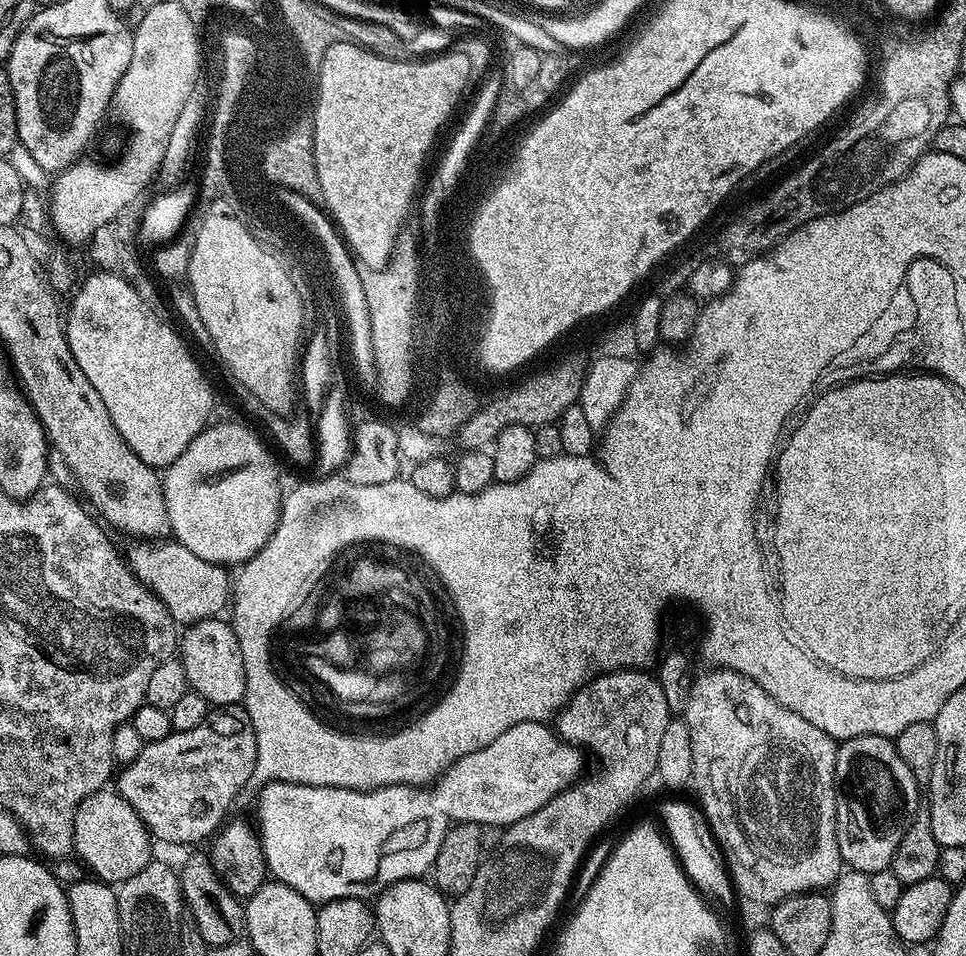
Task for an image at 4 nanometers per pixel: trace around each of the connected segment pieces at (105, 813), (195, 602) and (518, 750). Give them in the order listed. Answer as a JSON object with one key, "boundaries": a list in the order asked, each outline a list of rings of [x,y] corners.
{"boundaries":[[[[101,790],[90,794],[80,803],[74,814],[75,855],[77,857],[80,855],[78,857],[79,863],[87,871],[89,868],[92,871],[89,873],[95,879],[102,880],[106,884],[119,886],[126,883],[130,878],[134,878],[134,874],[138,874],[138,870],[142,870],[142,866],[146,866],[153,860],[152,847],[154,847],[154,841],[148,835],[148,827],[144,825],[142,818],[138,818],[134,806],[130,806],[130,802],[126,802],[126,798],[115,790]]],[[[172,538],[158,540],[137,539],[126,551],[128,566],[134,575],[166,606],[179,625],[196,624],[200,620],[215,619],[230,604],[230,572],[223,564],[211,564],[198,554],[190,554],[186,546]]],[[[518,722],[518,726],[510,726],[490,746],[482,746],[470,754],[454,761],[449,768],[444,769],[431,784],[427,786],[417,786],[414,784],[391,784],[385,788],[374,788],[371,792],[359,792],[357,788],[335,788],[334,786],[302,786],[301,784],[291,784],[290,782],[272,781],[271,784],[263,785],[259,789],[260,801],[256,804],[256,820],[258,831],[260,833],[260,845],[264,851],[264,857],[268,863],[268,871],[273,881],[290,886],[298,890],[305,898],[319,906],[337,900],[338,898],[354,898],[355,900],[367,901],[369,898],[375,898],[389,888],[394,882],[403,880],[414,880],[431,873],[432,865],[438,858],[438,850],[446,838],[449,828],[454,822],[463,822],[465,824],[489,824],[501,829],[505,829],[509,824],[518,822],[534,810],[542,810],[546,802],[550,802],[556,795],[564,791],[569,784],[575,784],[581,779],[585,771],[584,760],[586,756],[575,744],[565,744],[555,731],[544,722]]]]}

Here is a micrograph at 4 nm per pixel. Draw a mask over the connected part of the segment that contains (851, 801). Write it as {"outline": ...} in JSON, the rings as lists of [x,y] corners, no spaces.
{"outline":[[[859,736],[836,749],[836,837],[840,859],[854,872],[880,872],[891,865],[898,842],[922,807],[922,788],[886,736]]]}

